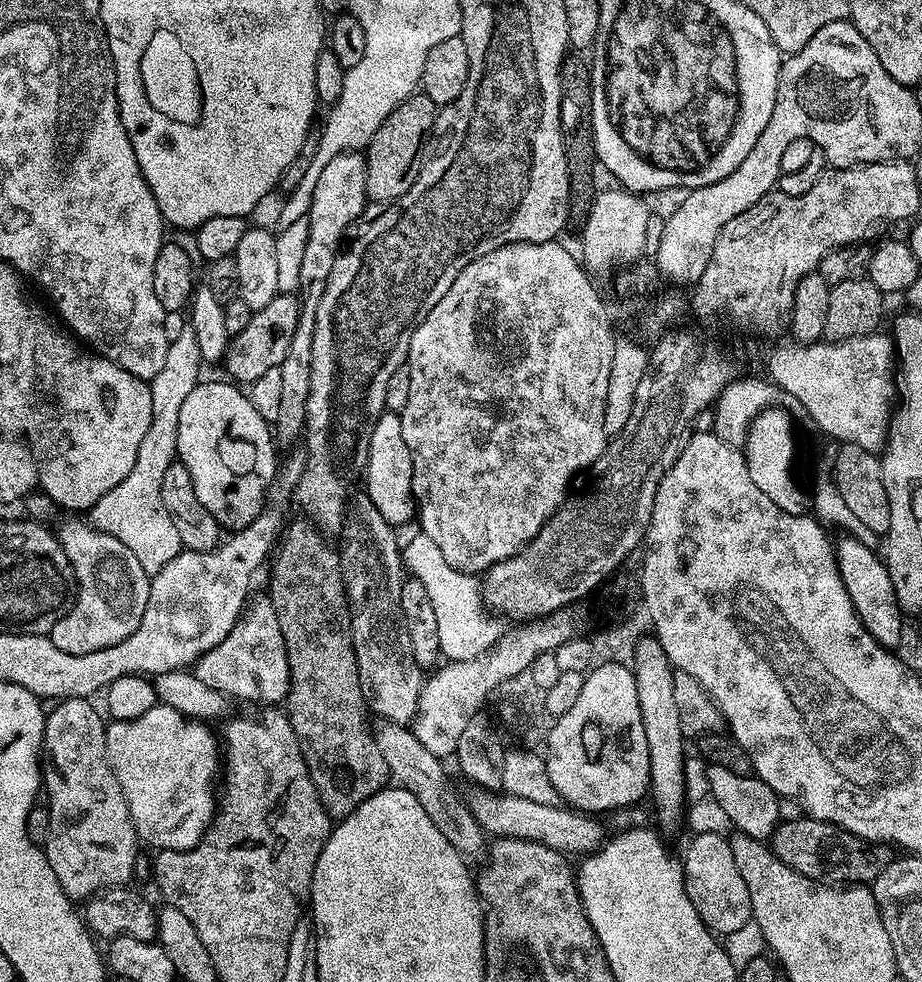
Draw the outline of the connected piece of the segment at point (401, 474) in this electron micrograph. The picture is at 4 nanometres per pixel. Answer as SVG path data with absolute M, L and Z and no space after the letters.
M385 411L372 428L370 454L364 467L366 474L366 495L374 502L382 518L394 526L401 526L415 517L413 498L413 458L405 439L402 438L402 424L399 413Z

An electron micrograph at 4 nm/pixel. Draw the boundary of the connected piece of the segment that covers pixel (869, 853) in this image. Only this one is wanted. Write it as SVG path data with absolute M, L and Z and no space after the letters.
M788 820L777 824L776 831L772 833L770 847L776 853L778 859L786 866L790 866L798 874L802 874L811 880L827 882L833 886L840 886L847 882L852 886L864 886L878 878L878 874L890 863L889 849L882 844L869 844L866 840L860 840L854 834L844 831L837 824L827 824L824 820Z

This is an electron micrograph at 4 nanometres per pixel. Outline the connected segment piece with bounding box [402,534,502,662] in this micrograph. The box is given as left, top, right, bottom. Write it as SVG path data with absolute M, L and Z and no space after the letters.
M416 534L409 544L403 545L402 559L405 569L418 582L422 582L422 586L426 586L426 594L430 594L430 602L434 602L440 655L445 661L478 658L489 648L496 647L502 627L496 621L499 619L490 614L486 607L484 595L480 592L480 580L475 575L454 570L454 566L442 558L442 550L438 550L438 545L423 534Z

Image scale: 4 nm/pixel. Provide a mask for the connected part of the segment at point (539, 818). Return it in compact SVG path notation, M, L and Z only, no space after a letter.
M473 787L471 791L466 796L468 808L489 837L538 842L572 858L583 858L604 845L606 833L595 815L583 814L560 804L542 806L542 802L530 802L526 798L501 794L487 788Z

